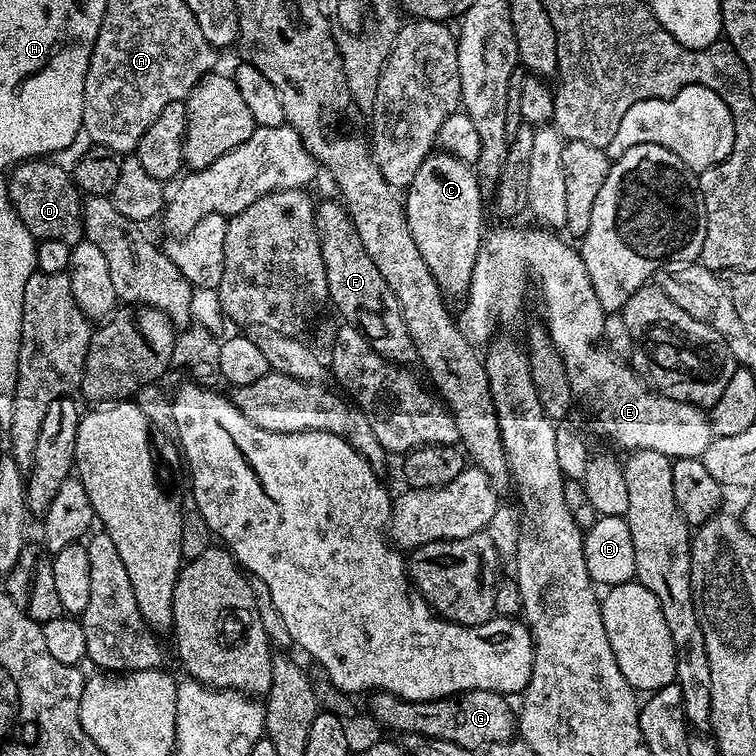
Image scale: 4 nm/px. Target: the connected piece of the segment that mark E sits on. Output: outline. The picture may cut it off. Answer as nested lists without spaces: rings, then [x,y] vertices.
[[[496,228],[485,235],[476,261],[474,272],[463,301],[464,309],[458,312],[458,323],[462,334],[473,346],[484,346],[493,339],[496,319],[508,324],[520,316],[524,308],[524,295],[528,292],[528,276],[540,287],[540,296],[544,299],[543,323],[548,329],[548,337],[554,342],[558,354],[564,363],[564,369],[570,380],[572,395],[600,423],[600,428],[620,448],[628,448],[629,453],[638,450],[658,450],[658,454],[671,456],[673,460],[682,458],[700,458],[714,438],[712,423],[701,409],[674,398],[666,398],[659,392],[653,392],[625,361],[617,359],[602,343],[604,340],[604,308],[594,294],[590,274],[586,274],[586,264],[582,262],[579,251],[567,244],[567,239],[559,240],[559,235],[532,228]]]

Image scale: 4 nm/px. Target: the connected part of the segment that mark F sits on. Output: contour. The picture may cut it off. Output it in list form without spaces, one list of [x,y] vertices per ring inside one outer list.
[[[319,201],[316,207],[316,230],[320,235],[320,249],[323,265],[326,266],[331,307],[336,307],[347,323],[359,328],[378,354],[382,354],[394,364],[415,365],[417,358],[414,342],[406,330],[398,298],[394,298],[394,290],[390,290],[386,278],[378,274],[378,266],[374,266],[370,254],[362,245],[347,209],[339,201]]]

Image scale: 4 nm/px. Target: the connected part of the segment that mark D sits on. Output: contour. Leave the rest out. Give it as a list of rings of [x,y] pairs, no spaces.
[[[33,158],[23,161],[11,169],[7,177],[8,193],[18,218],[35,236],[37,241],[53,239],[70,245],[85,239],[84,200],[65,165],[52,158]]]

